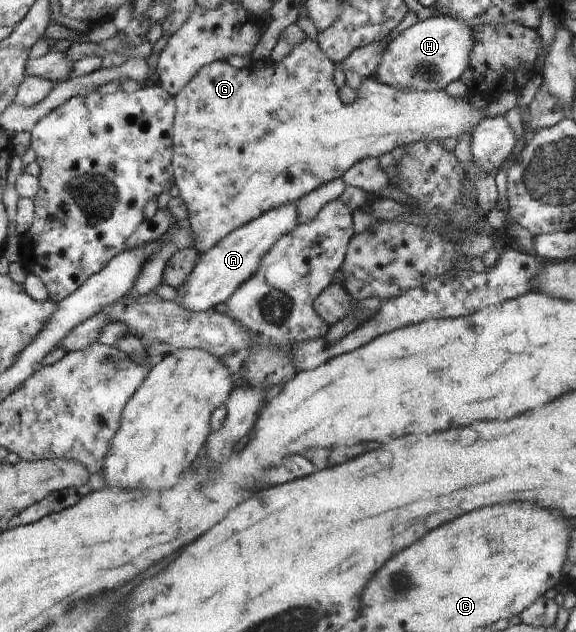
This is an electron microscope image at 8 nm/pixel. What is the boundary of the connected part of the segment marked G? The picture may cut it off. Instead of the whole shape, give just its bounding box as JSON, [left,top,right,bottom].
[172,38,488,257]

